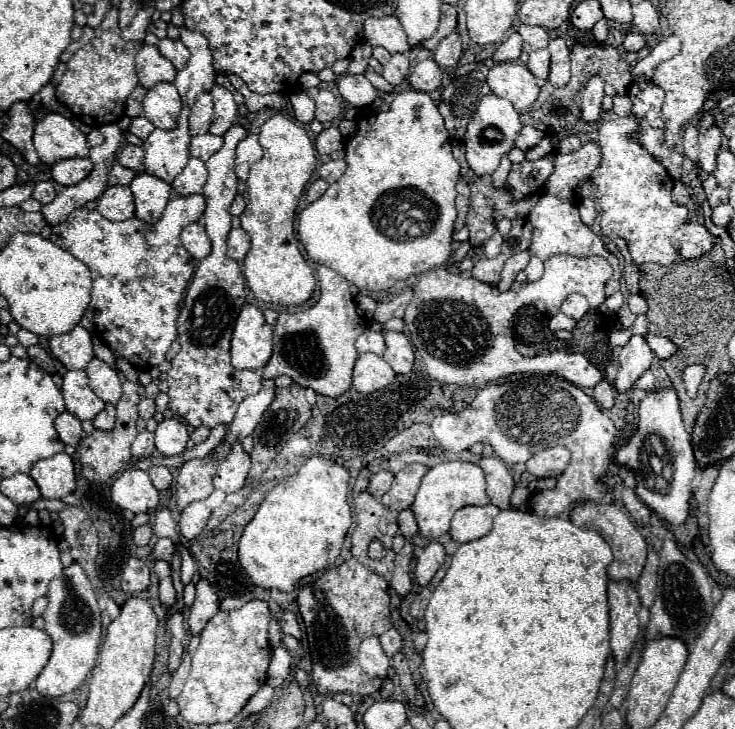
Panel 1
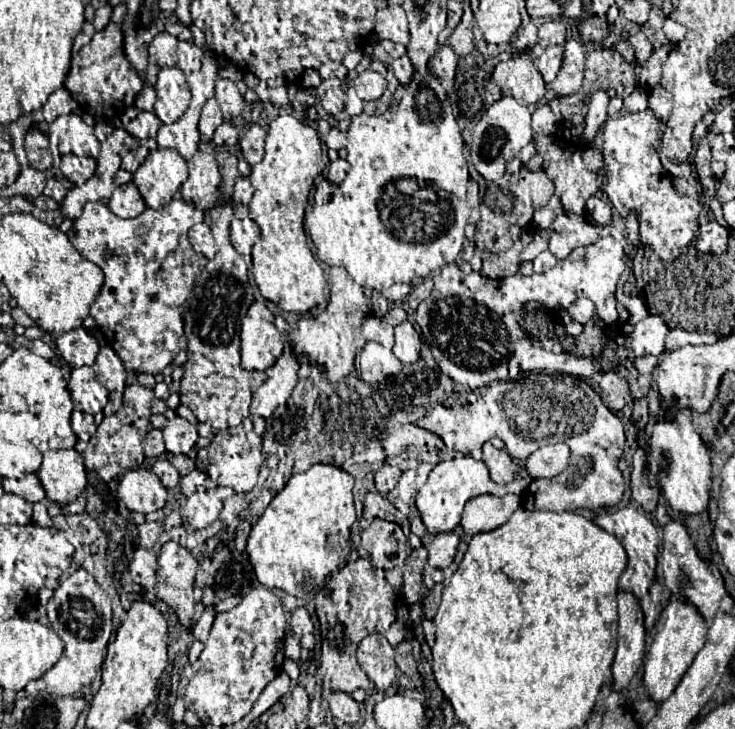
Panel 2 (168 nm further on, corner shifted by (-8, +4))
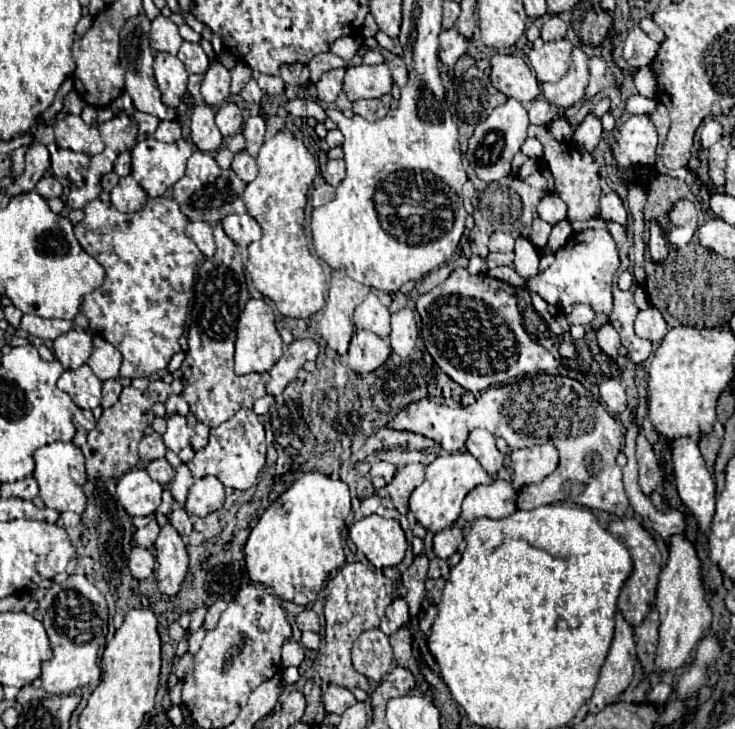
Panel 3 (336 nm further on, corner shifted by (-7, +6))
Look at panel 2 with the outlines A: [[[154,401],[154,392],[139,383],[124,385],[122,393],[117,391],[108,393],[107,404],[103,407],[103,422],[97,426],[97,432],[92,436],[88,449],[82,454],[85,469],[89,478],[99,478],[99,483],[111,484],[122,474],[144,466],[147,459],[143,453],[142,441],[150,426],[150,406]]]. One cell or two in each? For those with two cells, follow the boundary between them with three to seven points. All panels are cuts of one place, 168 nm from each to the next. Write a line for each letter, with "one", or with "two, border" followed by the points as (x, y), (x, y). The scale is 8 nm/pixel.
A: two, border (122, 393), (120, 408), (105, 416)

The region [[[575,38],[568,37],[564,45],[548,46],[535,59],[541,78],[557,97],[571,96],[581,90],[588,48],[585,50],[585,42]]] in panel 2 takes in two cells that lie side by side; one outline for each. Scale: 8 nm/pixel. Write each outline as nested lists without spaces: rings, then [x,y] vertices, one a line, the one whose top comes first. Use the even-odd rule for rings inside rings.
[[[571,37],[566,39],[560,72],[553,82],[547,84],[547,88],[557,97],[571,96],[581,90],[588,48],[585,50],[585,42],[575,38],[576,40],[571,40]]]
[[[552,45],[535,59],[537,71],[546,84],[555,80],[563,62],[564,45]]]

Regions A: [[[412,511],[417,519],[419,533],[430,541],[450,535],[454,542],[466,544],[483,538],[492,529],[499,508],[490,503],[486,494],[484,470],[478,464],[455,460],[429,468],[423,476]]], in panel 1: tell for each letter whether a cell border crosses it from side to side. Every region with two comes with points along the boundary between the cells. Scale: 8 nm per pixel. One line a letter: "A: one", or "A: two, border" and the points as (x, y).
A: two, border (490, 503), (461, 507), (450, 520), (448, 534)

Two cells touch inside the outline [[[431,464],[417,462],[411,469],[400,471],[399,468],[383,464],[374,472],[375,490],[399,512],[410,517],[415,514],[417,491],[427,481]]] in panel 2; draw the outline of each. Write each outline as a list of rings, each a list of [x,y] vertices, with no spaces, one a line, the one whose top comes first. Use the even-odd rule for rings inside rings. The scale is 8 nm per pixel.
[[[417,462],[411,469],[402,471],[395,488],[392,488],[385,498],[405,516],[415,514],[417,491],[427,481],[431,467],[431,464]]]
[[[383,464],[377,472],[374,472],[374,484],[377,493],[385,497],[386,494],[391,492],[392,488],[395,488],[395,484],[399,481],[401,473],[402,471],[399,468],[389,464]]]

